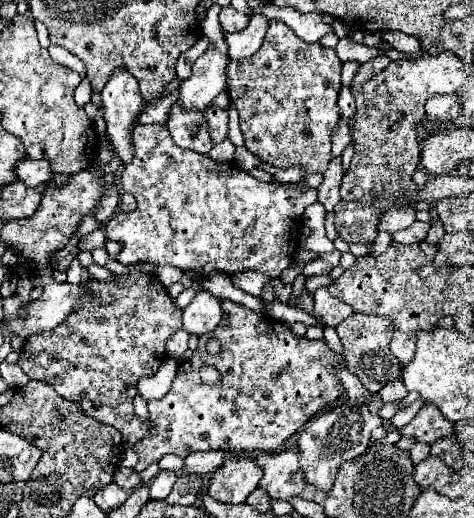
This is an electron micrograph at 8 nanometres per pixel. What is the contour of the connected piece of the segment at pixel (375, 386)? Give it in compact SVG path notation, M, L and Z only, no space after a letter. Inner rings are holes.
M351 314L337 326L337 334L343 342L349 370L361 380L361 384L369 392L379 392L387 382L399 378L401 364L389 350L389 338L393 338L393 322L389 322L389 318Z

